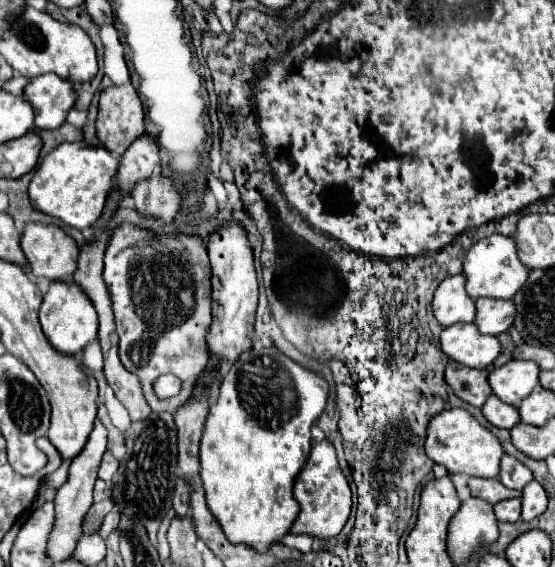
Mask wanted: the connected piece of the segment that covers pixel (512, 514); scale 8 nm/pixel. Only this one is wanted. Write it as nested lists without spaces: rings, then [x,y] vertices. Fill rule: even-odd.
[[[505,499],[493,505],[497,521],[515,523],[521,517],[521,499]]]

